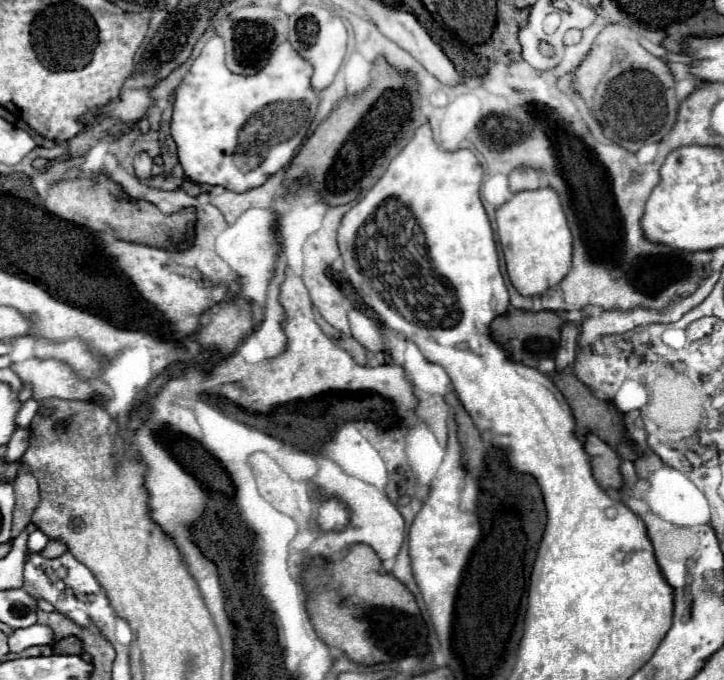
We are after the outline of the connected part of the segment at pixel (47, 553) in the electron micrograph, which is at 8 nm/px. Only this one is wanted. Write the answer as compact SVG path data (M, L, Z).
M49 540L47 546L40 552L45 558L56 558L61 556L67 547L59 540Z

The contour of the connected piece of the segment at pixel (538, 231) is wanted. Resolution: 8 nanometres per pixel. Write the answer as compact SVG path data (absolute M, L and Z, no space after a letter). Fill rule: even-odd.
M545 187L515 193L513 199L497 209L495 221L509 279L521 295L539 295L569 273L573 235L555 189Z

